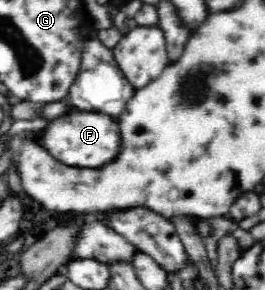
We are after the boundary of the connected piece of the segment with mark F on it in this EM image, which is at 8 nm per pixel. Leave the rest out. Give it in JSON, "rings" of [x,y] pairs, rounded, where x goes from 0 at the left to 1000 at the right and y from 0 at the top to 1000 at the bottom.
{"rings":[[[291,379],[291,390],[192,414],[158,448],[151,472],[177,521],[245,569],[291,579],[396,579],[430,562],[457,521],[464,472],[438,410],[389,390],[336,390]]]}

